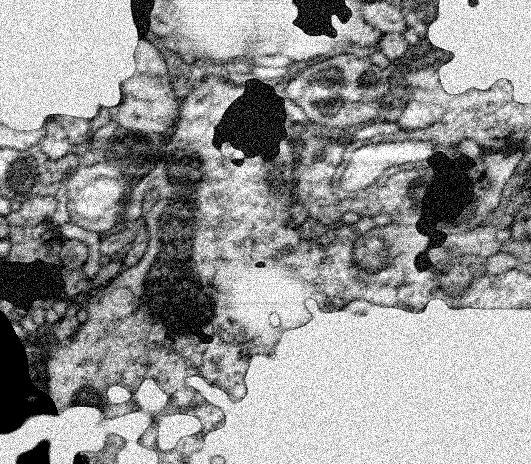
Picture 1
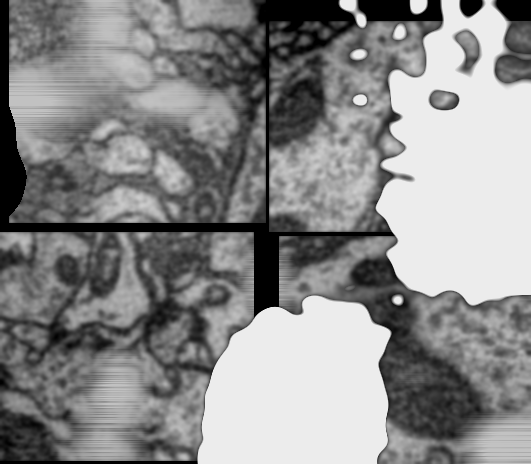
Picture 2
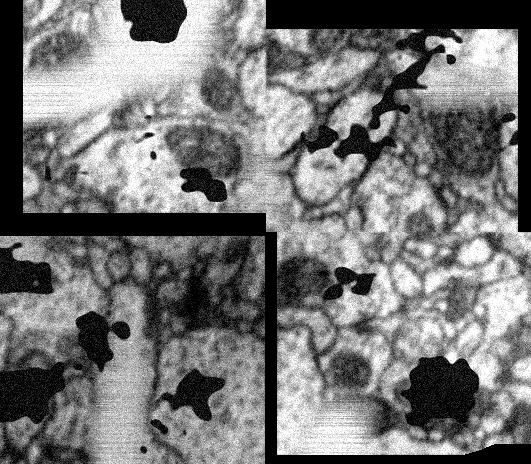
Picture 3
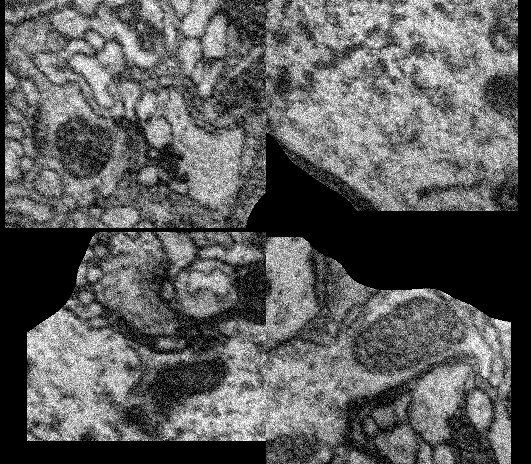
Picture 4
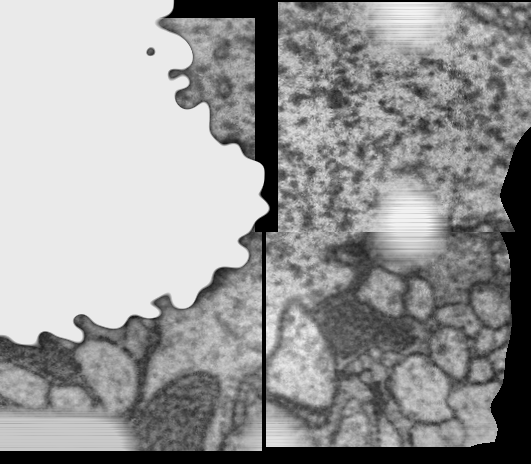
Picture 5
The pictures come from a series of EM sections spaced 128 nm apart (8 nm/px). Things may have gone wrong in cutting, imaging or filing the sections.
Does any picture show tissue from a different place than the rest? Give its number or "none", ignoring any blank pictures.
3

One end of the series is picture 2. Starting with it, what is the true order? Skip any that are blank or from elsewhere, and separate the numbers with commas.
2, 5, 4, 1

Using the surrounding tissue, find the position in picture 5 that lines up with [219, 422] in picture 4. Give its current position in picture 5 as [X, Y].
[321, 213]

